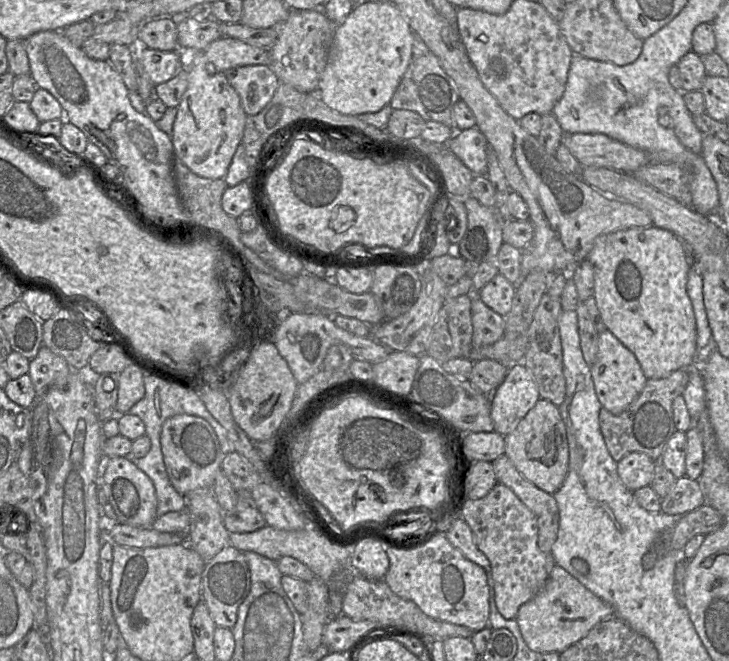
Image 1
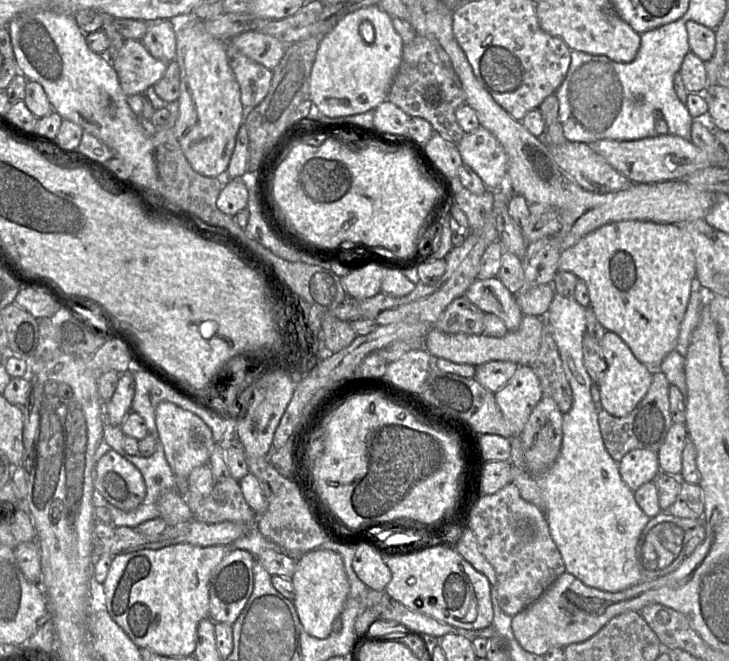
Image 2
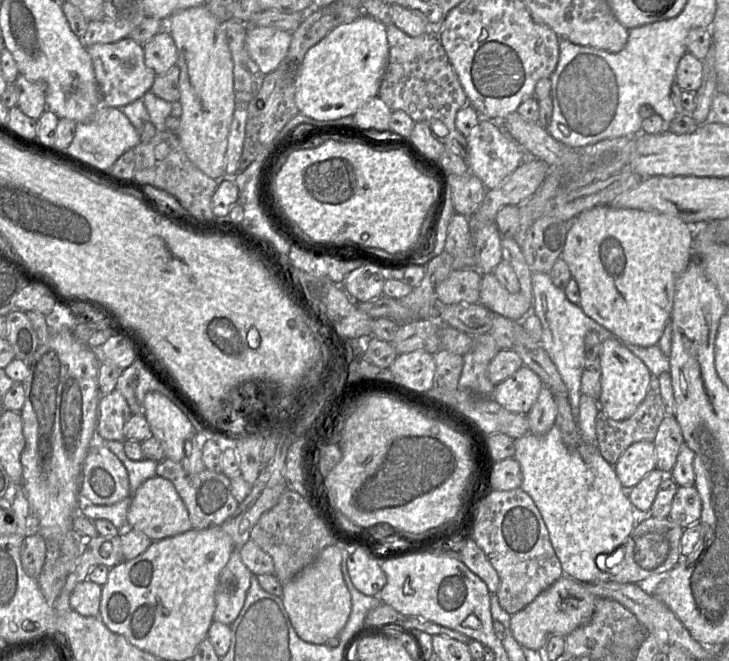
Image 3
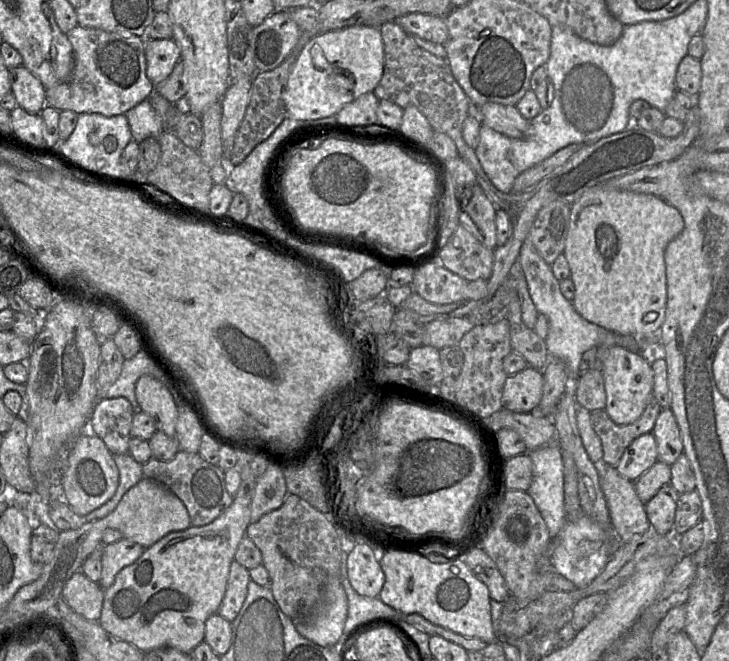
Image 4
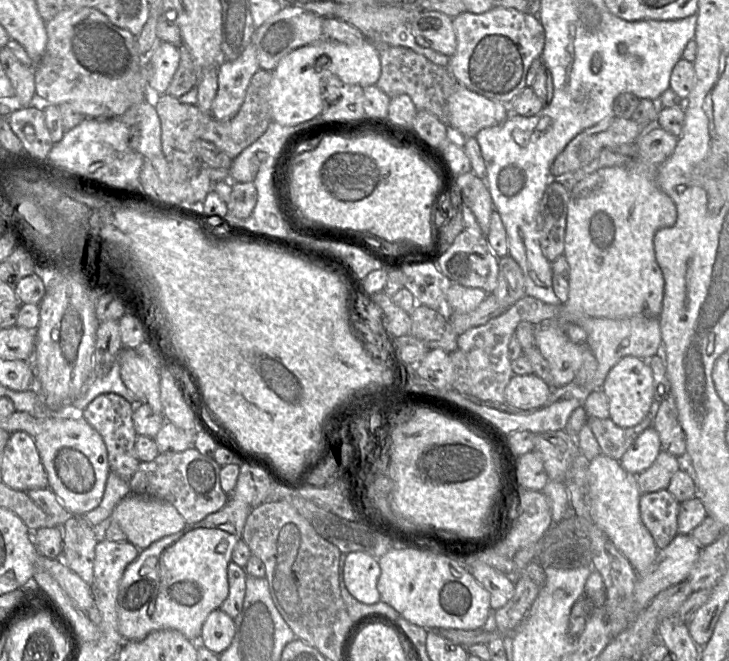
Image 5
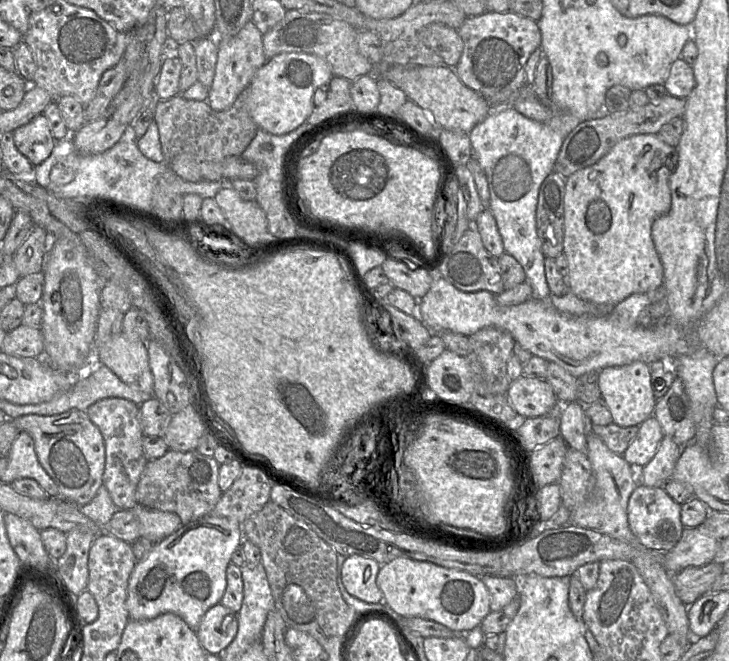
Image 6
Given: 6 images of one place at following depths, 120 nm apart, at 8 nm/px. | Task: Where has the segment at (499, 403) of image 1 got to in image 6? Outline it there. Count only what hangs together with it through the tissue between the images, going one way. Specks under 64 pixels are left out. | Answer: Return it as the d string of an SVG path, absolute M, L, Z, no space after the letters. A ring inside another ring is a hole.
M523 374L511 382L506 395L516 413L524 419L554 413L560 403L546 379Z

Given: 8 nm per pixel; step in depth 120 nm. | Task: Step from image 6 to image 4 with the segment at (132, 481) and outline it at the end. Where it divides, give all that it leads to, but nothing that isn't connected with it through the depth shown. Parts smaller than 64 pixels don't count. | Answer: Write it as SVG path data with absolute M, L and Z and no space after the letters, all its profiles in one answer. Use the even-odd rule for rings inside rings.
M100 398L89 414L86 431L98 436L112 454L129 453L133 415L126 398Z

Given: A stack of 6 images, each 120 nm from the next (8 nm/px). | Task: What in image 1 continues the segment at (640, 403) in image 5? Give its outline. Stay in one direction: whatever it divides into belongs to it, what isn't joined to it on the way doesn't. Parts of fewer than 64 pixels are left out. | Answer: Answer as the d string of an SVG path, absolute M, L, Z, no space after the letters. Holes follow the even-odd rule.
M608 329L599 334L598 353L590 370L602 407L614 415L627 409L642 392L648 380L636 356Z

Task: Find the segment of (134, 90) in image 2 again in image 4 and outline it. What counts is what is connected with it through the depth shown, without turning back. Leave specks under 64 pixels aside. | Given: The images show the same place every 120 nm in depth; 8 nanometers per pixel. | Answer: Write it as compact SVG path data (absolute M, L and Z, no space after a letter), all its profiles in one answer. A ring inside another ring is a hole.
M79 25L68 31L66 37L72 46L74 68L66 82L46 89L46 105L58 111L111 117L125 114L155 92L155 85L146 75L145 41L141 37Z

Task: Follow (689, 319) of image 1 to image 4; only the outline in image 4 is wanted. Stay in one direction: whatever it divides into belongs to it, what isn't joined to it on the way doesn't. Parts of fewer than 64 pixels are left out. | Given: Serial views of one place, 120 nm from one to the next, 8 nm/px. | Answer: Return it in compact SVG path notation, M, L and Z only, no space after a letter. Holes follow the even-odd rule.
M598 185L570 209L563 254L575 286L572 304L587 321L622 336L653 340L665 320L665 249L684 229L679 211L653 194Z

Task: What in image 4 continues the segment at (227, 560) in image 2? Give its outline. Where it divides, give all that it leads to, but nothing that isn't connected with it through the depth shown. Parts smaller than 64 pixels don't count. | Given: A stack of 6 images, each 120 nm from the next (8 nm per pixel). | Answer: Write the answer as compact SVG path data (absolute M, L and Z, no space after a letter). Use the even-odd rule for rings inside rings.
M233 560L230 565L226 592L217 613L229 622L238 615L247 596L249 570Z

